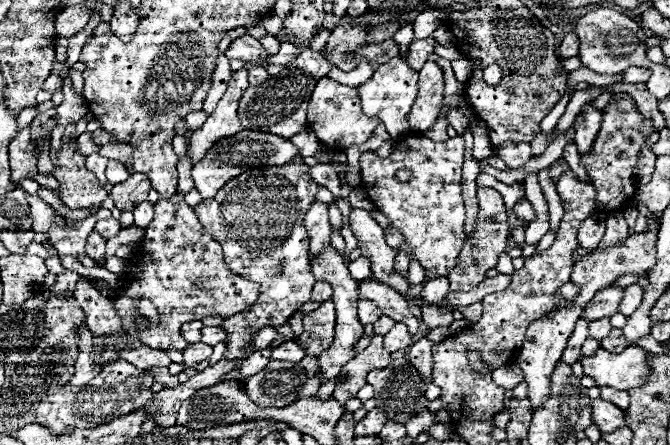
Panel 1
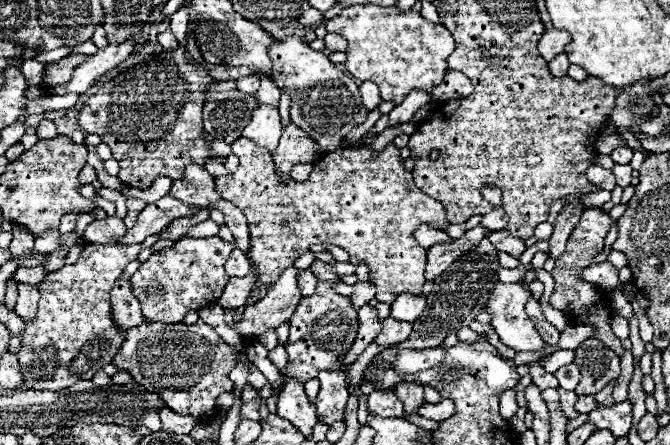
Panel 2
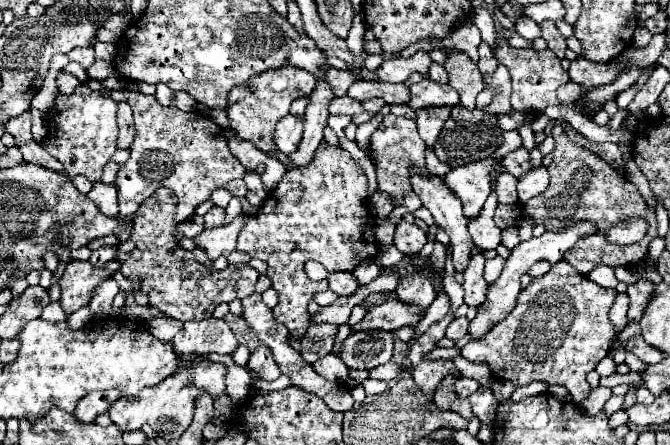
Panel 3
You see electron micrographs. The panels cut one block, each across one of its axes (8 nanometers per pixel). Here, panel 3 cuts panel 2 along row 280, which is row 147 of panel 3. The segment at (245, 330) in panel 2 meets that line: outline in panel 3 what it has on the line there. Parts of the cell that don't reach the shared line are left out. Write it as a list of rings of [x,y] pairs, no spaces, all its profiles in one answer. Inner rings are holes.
[[[284,116],[276,126],[274,126],[274,132],[272,132],[272,138],[276,142],[276,148],[284,154],[288,152],[294,152],[296,146],[300,144],[300,134],[302,134],[302,126],[304,126],[304,120],[298,118],[298,116]]]

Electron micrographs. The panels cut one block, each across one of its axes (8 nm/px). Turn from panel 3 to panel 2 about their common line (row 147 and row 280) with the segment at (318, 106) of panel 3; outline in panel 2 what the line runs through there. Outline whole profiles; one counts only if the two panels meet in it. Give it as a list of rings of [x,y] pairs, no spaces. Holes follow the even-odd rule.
[[[310,268],[298,274],[298,286],[300,286],[302,296],[312,296],[312,292],[316,290],[316,284],[318,284],[318,278],[316,274],[312,274]]]

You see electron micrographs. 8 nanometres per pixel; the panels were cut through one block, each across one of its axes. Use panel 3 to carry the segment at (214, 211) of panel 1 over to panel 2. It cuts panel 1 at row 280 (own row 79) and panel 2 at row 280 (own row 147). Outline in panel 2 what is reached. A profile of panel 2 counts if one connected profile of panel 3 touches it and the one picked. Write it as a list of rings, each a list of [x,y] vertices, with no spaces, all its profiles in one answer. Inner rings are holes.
[[[238,138],[236,142],[232,142],[232,152],[234,152],[234,154],[238,156],[238,160],[240,160],[238,170],[236,170],[234,174],[214,178],[214,186],[216,186],[216,192],[218,192],[222,198],[226,198],[226,200],[230,200],[232,204],[236,204],[236,206],[244,212],[244,216],[246,216],[246,220],[248,220],[248,228],[250,228],[250,258],[252,258],[252,262],[254,262],[254,270],[258,272],[258,278],[256,278],[256,284],[254,284],[252,290],[258,290],[258,288],[262,288],[262,286],[268,286],[268,284],[276,282],[278,276],[284,272],[284,268],[292,266],[292,264],[308,250],[308,246],[318,244],[318,242],[324,242],[324,240],[328,238],[328,240],[336,242],[336,246],[344,248],[350,256],[362,260],[362,262],[370,268],[370,282],[376,286],[376,298],[378,298],[380,302],[392,304],[400,292],[412,292],[412,294],[420,294],[420,292],[422,292],[422,286],[424,286],[424,282],[426,282],[426,280],[424,280],[426,250],[424,250],[418,242],[412,240],[412,232],[414,232],[416,226],[422,224],[422,222],[424,222],[424,224],[430,224],[432,228],[440,228],[440,230],[442,230],[444,226],[448,226],[448,218],[446,218],[444,206],[442,206],[438,200],[430,198],[428,194],[424,194],[422,190],[418,190],[418,188],[414,186],[412,172],[408,172],[408,170],[404,168],[404,160],[400,158],[400,148],[396,148],[392,142],[390,142],[384,150],[380,150],[380,152],[374,152],[374,148],[372,148],[370,144],[362,144],[362,146],[354,144],[354,146],[346,146],[346,148],[338,148],[338,150],[334,150],[334,152],[328,152],[328,154],[324,154],[318,162],[312,164],[312,172],[310,172],[310,176],[308,176],[306,182],[296,182],[296,180],[292,180],[292,178],[288,178],[288,180],[282,182],[282,180],[280,180],[280,174],[278,174],[278,168],[276,168],[276,164],[272,162],[272,154],[270,154],[268,150],[264,150],[264,148],[258,148],[258,146],[256,146],[252,140],[248,140],[248,138]]]

